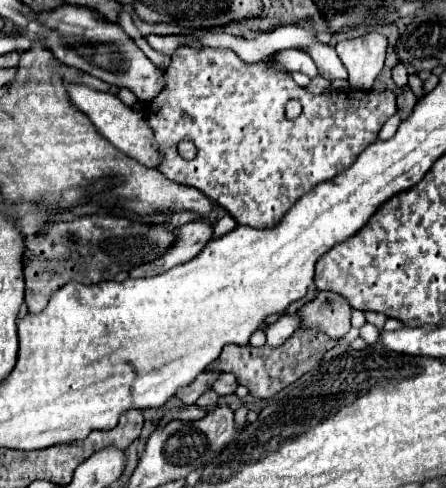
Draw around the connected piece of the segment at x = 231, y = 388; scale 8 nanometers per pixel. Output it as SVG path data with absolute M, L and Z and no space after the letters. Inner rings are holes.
M222 373L218 377L218 381L212 385L212 389L218 393L218 395L228 395L228 393L234 393L238 387L238 381L232 373Z

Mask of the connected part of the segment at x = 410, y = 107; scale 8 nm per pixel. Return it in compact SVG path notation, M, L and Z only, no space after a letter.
M410 89L408 91L402 91L398 95L398 115L400 115L400 119L406 119L408 115L412 115L416 101L418 101L418 97Z

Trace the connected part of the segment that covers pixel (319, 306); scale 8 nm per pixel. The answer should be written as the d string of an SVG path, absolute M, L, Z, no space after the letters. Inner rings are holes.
M318 291L316 297L298 309L300 329L326 333L330 339L338 339L350 331L350 303L332 291Z

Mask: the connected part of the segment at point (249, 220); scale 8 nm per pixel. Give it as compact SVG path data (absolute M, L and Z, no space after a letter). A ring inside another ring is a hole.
M180 45L172 59L170 59L170 65L164 69L164 89L150 101L144 105L144 117L156 137L156 143L160 145L160 165L158 165L158 171L162 175L166 175L168 179L172 179L174 183L182 183L182 185L190 185L190 187L196 187L198 191L202 191L206 197L210 197L212 201L216 201L220 207L224 207L234 219L238 225L250 225L250 227L256 227L256 229L268 229L268 227L274 227L280 223L280 219L288 213L288 209L302 197L306 195L308 191L312 191L318 183L322 181L328 181L328 179L334 179L338 173L346 171L352 161L356 161L356 157L370 145L378 139L378 131L382 129L382 125L396 113L396 95L392 91L384 91L384 93L374 93L374 91L356 91L356 89L338 89L338 91L326 91L326 93L320 93L320 95L312 95L310 91L306 91L304 87L298 87L292 79L292 73L290 71L284 71L276 65L274 61L274 55L268 55L264 59L260 59L258 63L244 63L232 49L212 49L212 47L200 47L200 49L194 49L194 47L188 47L188 45ZM292 99L298 99L302 103L302 113L300 117L296 117L294 121L288 121L284 117L284 107L288 101ZM188 137L194 141L196 149L198 149L198 155L192 159L192 161L184 161L180 159L178 155L178 143Z

